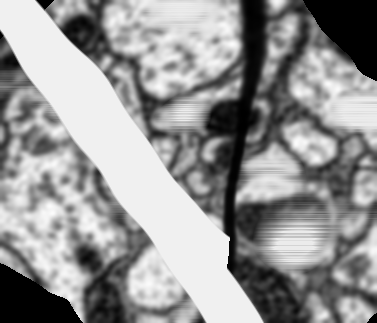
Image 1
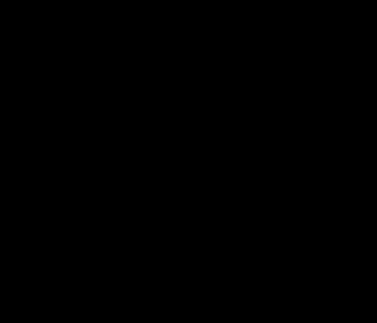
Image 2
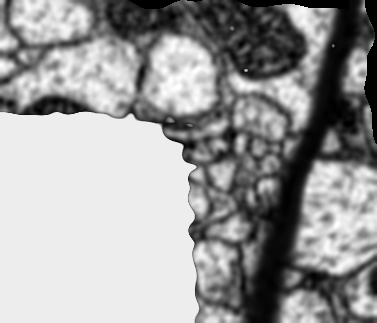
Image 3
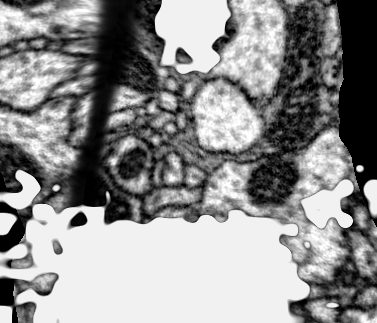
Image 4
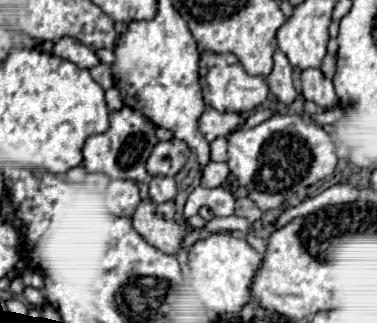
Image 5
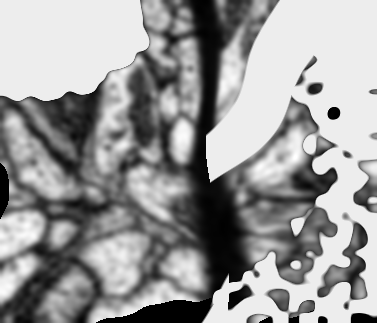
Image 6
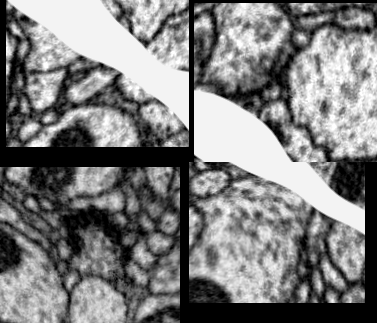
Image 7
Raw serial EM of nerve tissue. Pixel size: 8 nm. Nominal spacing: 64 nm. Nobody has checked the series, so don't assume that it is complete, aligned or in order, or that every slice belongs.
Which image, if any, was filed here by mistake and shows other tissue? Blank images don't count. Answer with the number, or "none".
6

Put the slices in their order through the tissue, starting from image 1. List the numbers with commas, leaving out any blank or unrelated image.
1, 4, 5, 3, 7

